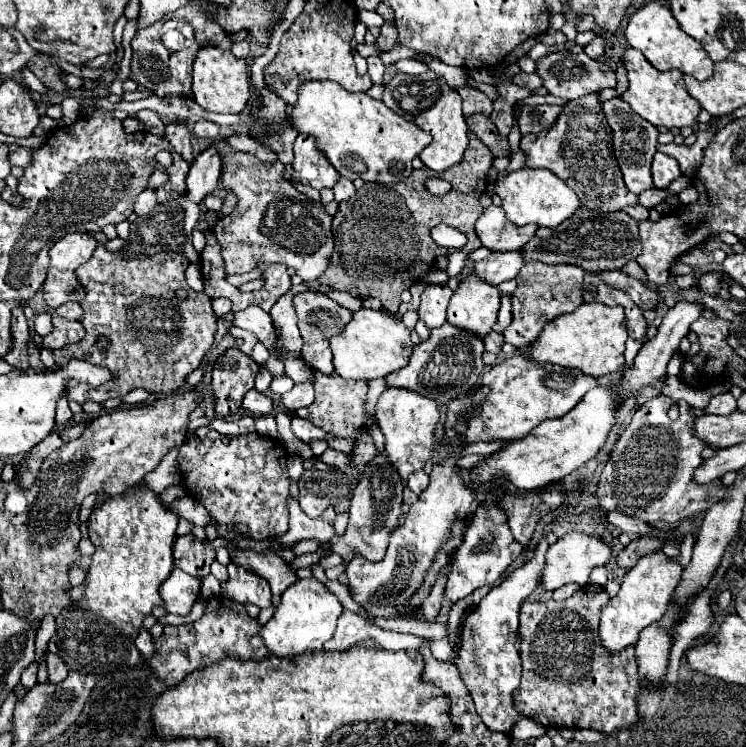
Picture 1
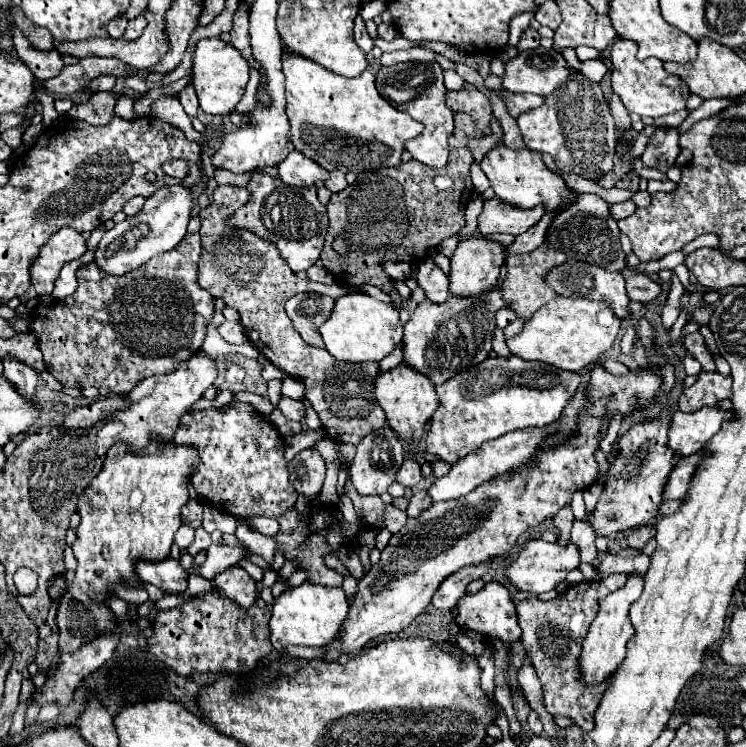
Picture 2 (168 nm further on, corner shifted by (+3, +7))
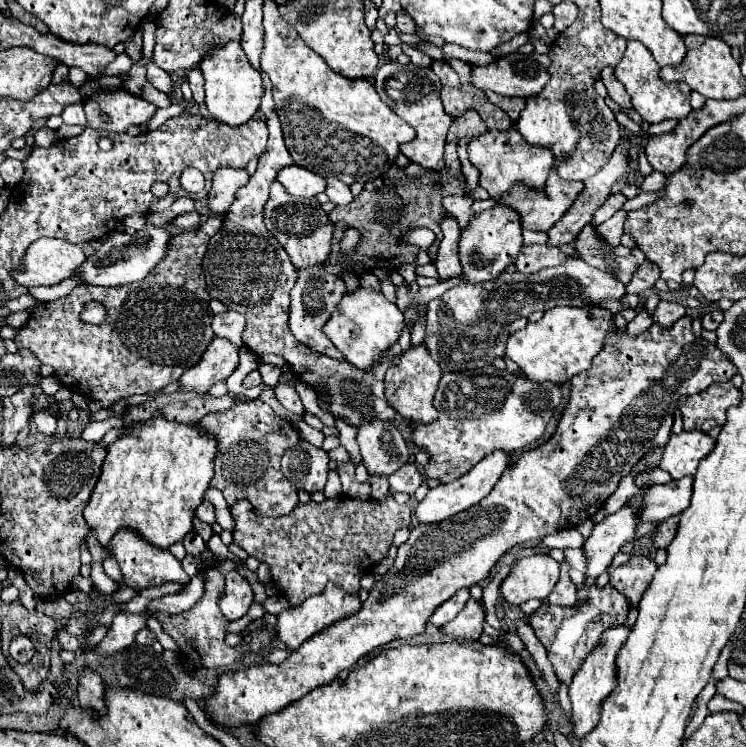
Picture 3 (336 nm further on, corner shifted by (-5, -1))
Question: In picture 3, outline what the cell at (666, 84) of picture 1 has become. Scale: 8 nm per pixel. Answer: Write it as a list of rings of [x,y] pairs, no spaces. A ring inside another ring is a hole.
[[[628,41],[624,59],[614,67],[616,79],[626,87],[628,95],[632,97],[634,109],[642,115],[644,121],[660,123],[666,119],[676,119],[676,121],[684,119],[692,111],[690,97],[682,91],[686,83],[664,83],[658,73],[660,73],[660,65],[652,59],[652,53],[648,53],[648,49],[636,41]]]

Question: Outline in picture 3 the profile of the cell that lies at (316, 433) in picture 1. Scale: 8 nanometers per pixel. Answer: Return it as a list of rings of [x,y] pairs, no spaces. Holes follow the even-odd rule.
[[[278,383],[278,385],[276,385],[276,389],[274,389],[274,393],[276,393],[276,399],[278,399],[278,401],[288,409],[288,411],[296,413],[298,417],[304,417],[306,409],[304,409],[304,405],[302,405],[302,401],[300,401],[298,393],[294,391],[294,387]]]

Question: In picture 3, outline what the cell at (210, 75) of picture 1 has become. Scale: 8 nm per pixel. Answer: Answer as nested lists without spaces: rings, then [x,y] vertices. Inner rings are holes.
[[[230,41],[222,47],[214,47],[200,63],[200,71],[206,81],[206,107],[216,121],[228,123],[232,127],[246,123],[260,107],[262,99],[262,79],[260,73],[248,63],[238,41]]]

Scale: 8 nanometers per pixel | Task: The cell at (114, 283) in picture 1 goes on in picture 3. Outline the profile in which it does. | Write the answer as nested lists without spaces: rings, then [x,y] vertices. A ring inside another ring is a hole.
[[[210,217],[198,229],[178,233],[176,239],[172,239],[172,251],[168,251],[166,259],[156,265],[156,271],[152,271],[148,279],[142,279],[140,283],[124,287],[96,287],[82,283],[64,299],[40,303],[22,327],[20,335],[14,339],[16,345],[32,349],[44,365],[50,365],[60,385],[70,391],[78,391],[92,401],[100,401],[102,407],[110,407],[122,397],[158,391],[178,381],[188,367],[194,367],[200,361],[214,337],[210,327],[214,315],[210,311],[210,295],[202,277],[202,259],[210,237],[220,229],[220,225],[222,217]],[[90,301],[98,301],[106,309],[106,319],[100,325],[90,325],[80,319],[80,311]]]

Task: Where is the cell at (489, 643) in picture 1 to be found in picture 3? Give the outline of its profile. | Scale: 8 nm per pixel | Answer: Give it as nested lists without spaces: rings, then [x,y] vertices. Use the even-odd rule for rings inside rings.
[[[470,599],[466,607],[456,615],[456,619],[446,623],[442,629],[446,635],[452,635],[456,639],[476,641],[482,635],[484,621],[486,621],[486,613],[484,613],[482,603],[478,603],[476,599]]]

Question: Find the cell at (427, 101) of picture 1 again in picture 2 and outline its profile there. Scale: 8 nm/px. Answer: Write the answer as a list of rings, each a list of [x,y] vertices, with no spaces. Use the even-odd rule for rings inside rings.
[[[408,61],[392,67],[380,67],[376,73],[376,89],[398,111],[408,113],[412,119],[424,125],[424,131],[416,139],[404,143],[404,149],[416,161],[428,167],[446,167],[448,139],[452,135],[454,121],[452,121],[452,111],[444,103],[446,87],[442,79],[442,67],[436,61]]]

